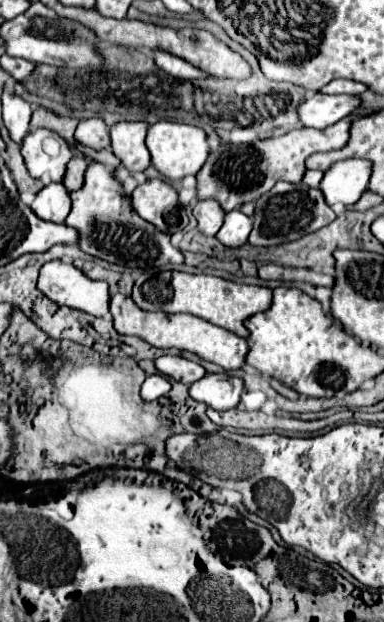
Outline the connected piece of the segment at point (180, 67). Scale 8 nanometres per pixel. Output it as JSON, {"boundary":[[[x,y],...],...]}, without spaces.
{"boundary":[[[153,49],[151,53],[153,53],[155,65],[157,65],[159,69],[163,69],[165,73],[177,77],[177,79],[189,79],[189,81],[191,81],[191,79],[199,79],[199,77],[209,77],[207,73],[199,71],[197,67],[193,67],[193,65],[187,63],[185,59],[177,57],[177,55],[171,55],[171,53],[163,51],[163,49]]]}

